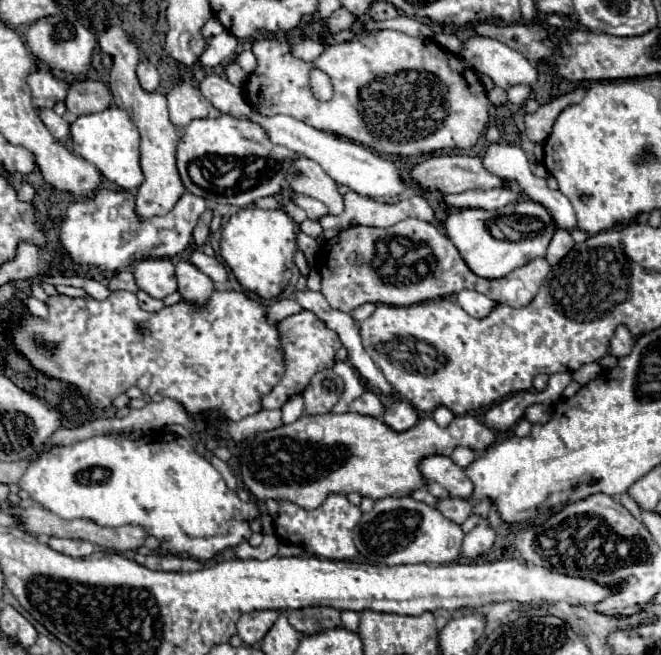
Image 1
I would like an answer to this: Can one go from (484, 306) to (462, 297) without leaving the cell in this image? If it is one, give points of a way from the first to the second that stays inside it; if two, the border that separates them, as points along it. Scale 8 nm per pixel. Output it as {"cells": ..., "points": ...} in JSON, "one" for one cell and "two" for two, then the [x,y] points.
{"cells":"one","points":[[473,304]]}

